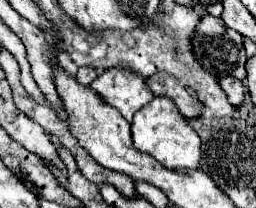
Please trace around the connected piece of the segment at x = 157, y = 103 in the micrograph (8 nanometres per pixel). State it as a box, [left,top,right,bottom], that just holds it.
[132,97,202,169]

